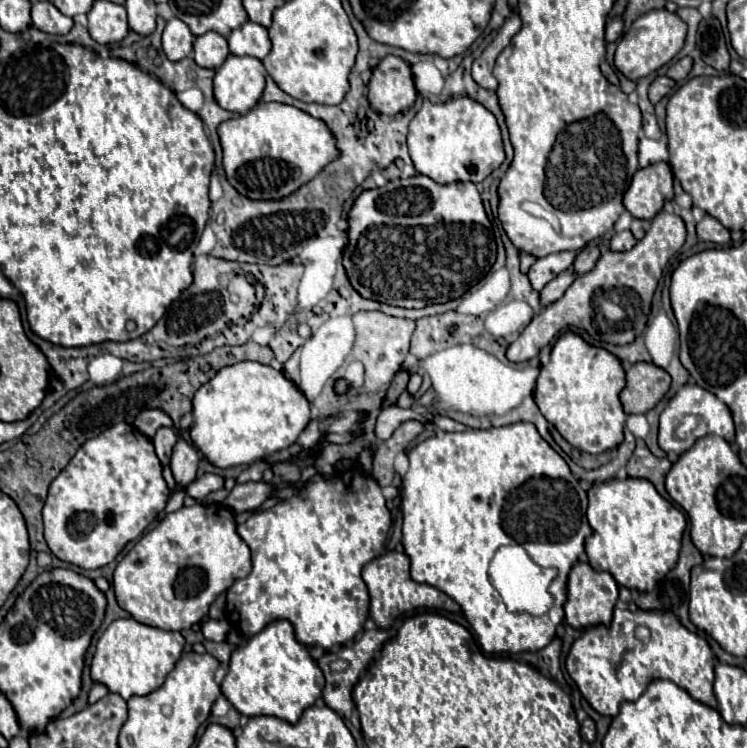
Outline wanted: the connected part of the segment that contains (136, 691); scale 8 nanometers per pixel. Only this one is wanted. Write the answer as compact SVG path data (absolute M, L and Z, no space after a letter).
M131 617L113 621L101 635L93 661L91 661L91 679L103 683L111 693L119 693L125 701L133 695L145 697L157 691L169 671L175 667L185 639L177 631L163 631L149 625L143 625Z

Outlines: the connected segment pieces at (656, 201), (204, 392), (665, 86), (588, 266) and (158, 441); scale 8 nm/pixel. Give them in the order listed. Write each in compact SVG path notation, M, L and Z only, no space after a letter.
M655 163L655 165L649 165L645 169L639 169L633 175L633 181L631 181L631 185L629 185L629 189L625 191L625 197L623 197L623 205L635 219L651 221L663 209L665 201L671 201L671 199L673 199L671 167L667 163Z
M241 361L221 369L209 383L197 389L189 435L211 465L227 469L251 465L293 445L307 423L309 403L283 371L253 361Z
M655 77L655 81L649 87L649 101L653 105L657 105L673 87L675 87L673 79L669 79L669 77Z
M585 247L585 249L577 255L577 259L575 259L575 263L573 263L573 267L575 267L577 275L583 275L583 273L591 271L591 269L593 269L593 265L597 263L599 255L601 255L599 247Z
M161 427L157 431L157 435L153 437L155 453L157 453L161 465L169 465L169 457L171 457L171 451L173 451L175 443L177 443L177 435L171 427Z

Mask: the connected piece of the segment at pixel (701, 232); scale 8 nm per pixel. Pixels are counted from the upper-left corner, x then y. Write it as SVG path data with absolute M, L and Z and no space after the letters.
M705 215L699 223L697 223L697 235L703 241L713 241L713 243L729 243L731 241L731 233L727 227L723 227L715 217Z

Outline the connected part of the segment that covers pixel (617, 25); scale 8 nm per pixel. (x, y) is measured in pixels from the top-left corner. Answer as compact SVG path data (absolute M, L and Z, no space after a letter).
M621 17L609 21L609 23L607 23L607 29L605 29L605 39L607 39L607 41L615 41L615 39L619 39L621 29L623 29L623 21L621 21Z

